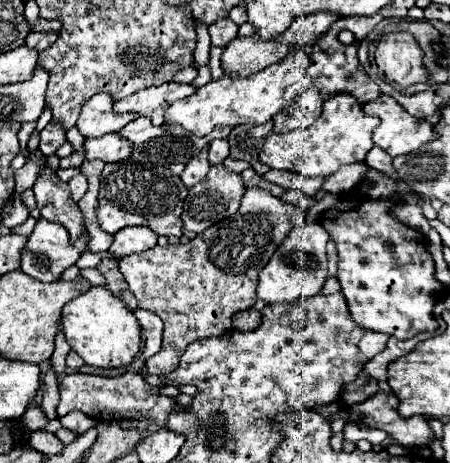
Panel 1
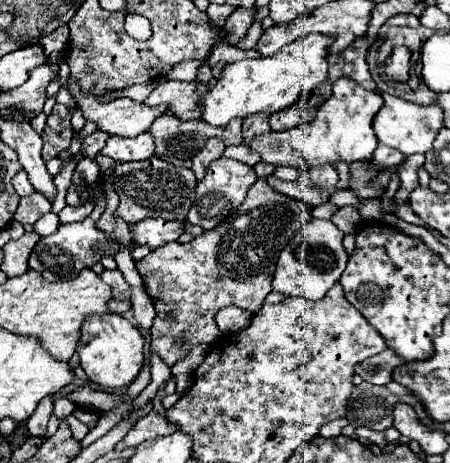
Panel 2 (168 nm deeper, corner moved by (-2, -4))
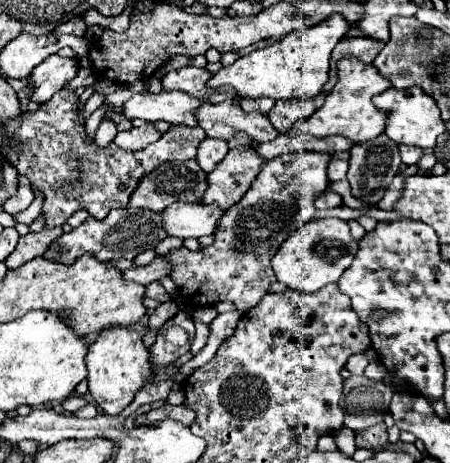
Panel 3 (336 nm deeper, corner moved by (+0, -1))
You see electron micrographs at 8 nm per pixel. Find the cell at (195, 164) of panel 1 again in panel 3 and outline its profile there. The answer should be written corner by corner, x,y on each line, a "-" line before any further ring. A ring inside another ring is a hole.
206,137
202,141
202,145
198,147
196,161
204,173
210,173
216,167
216,163
226,157
226,153
228,153
226,141
216,139
216,137

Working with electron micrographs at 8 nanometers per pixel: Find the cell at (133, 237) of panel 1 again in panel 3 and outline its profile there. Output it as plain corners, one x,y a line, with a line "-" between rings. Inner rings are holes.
174,203
162,211
162,227
170,237
202,237
212,235
218,219
224,215
216,205

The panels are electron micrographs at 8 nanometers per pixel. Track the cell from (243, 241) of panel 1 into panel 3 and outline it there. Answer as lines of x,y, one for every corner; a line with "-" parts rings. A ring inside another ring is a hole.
312,151
290,153
266,161
252,187
222,215
222,221
218,221
212,245
200,247
198,251
186,247
168,251
162,259
170,263
168,277
178,287
176,299
180,305
196,309
230,301
240,313
252,309
276,281
270,261
282,241
314,217
314,197
330,183
326,177
328,163
330,155

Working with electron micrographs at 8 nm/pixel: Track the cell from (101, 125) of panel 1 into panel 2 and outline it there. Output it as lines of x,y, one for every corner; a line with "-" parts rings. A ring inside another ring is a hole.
82,90
70,94
82,108
84,118
94,120
98,130
124,138
146,132
158,116
168,112
168,106
146,106
144,102
134,102
130,98
118,98
108,104
100,104
94,96
84,94

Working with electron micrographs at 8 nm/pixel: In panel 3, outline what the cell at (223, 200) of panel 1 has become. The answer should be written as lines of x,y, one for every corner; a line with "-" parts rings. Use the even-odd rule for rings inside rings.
230,149
228,157
208,173
208,189
202,195
202,203
216,203
220,209
238,203
250,189
262,165
264,159
254,149

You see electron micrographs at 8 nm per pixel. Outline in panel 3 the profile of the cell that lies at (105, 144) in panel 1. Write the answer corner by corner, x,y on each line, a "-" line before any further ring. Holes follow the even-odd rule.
140,125
140,127
132,127
128,131
122,131
114,137
114,145
118,145
120,149
126,151
138,151
138,149
146,149
146,145
154,143
160,139
160,133
152,127
152,125

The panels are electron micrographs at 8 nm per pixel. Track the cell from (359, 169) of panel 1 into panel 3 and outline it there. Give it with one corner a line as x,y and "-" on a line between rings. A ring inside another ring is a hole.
400,145
400,157
402,157
402,161
404,161
406,165
412,165
412,163
416,163
416,161
422,157
422,149

